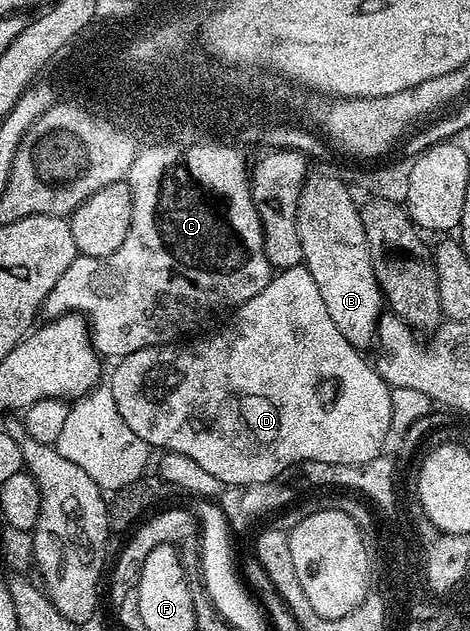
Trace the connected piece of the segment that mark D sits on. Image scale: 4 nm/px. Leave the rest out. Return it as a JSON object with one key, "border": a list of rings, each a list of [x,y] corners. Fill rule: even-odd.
{"border":[[[301,263],[291,268],[281,269],[277,274],[271,275],[268,286],[256,294],[256,298],[248,298],[239,308],[233,309],[230,321],[219,332],[206,336],[203,340],[194,340],[191,344],[186,342],[171,342],[160,344],[156,348],[136,350],[136,354],[128,354],[117,361],[114,373],[110,376],[108,387],[112,398],[116,398],[116,406],[120,410],[120,418],[144,438],[144,442],[151,449],[162,452],[175,452],[192,458],[192,462],[200,462],[212,478],[222,481],[223,485],[237,485],[250,483],[268,483],[277,481],[284,470],[288,470],[301,460],[312,462],[328,462],[329,464],[366,464],[376,458],[382,451],[382,443],[386,436],[391,435],[390,419],[392,418],[392,398],[390,385],[382,381],[377,367],[365,360],[359,349],[353,348],[336,330],[336,322],[328,315],[324,307],[324,298],[320,298],[320,289],[316,287],[316,278]]]}

